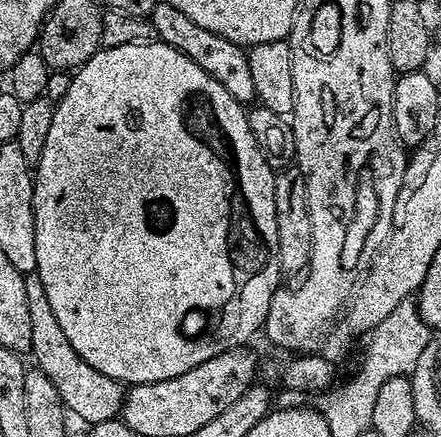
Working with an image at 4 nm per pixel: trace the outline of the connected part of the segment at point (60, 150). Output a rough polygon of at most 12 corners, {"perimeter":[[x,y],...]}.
{"perimeter":[[158,40],[33,170],[69,344],[160,382],[264,329],[276,171]]}

